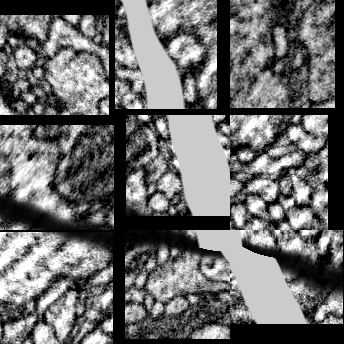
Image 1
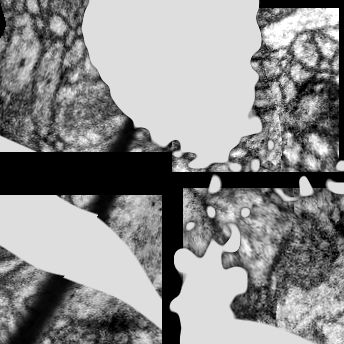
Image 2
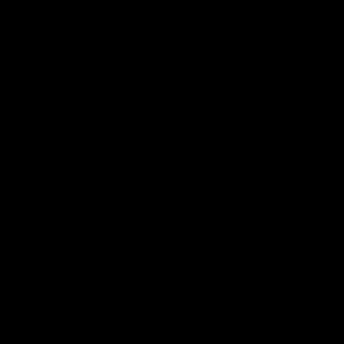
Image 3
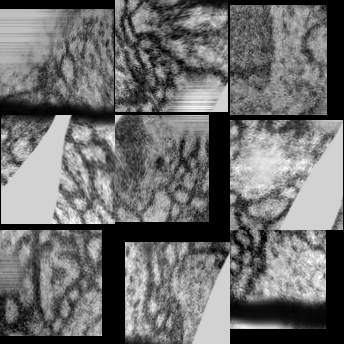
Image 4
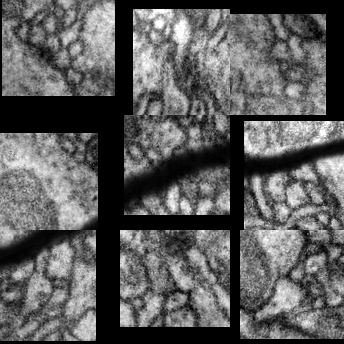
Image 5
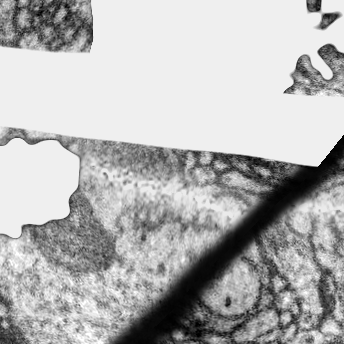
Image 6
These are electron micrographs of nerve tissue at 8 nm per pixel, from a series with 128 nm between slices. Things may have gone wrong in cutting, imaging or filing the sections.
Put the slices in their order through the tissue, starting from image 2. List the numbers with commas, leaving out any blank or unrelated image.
2, 6, 1, 4, 5

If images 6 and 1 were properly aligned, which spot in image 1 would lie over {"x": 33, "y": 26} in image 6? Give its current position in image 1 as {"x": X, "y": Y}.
{"x": 14, "y": 93}

